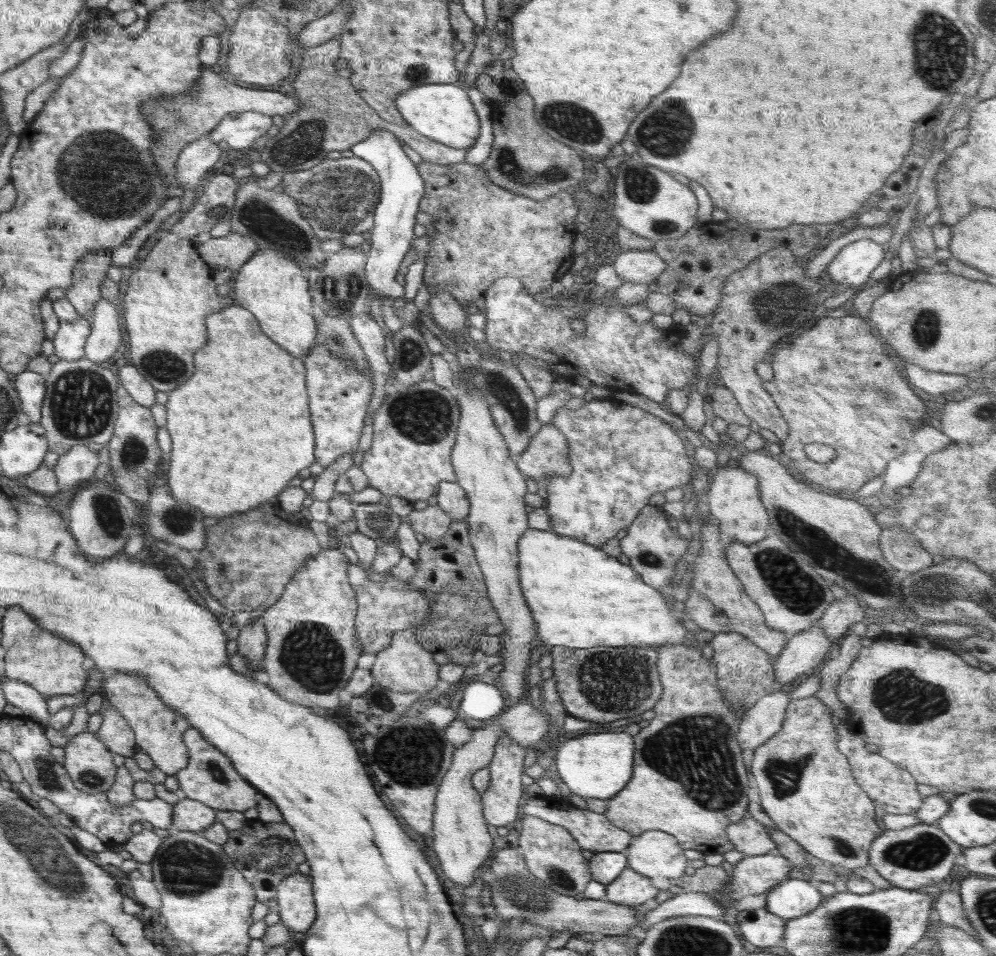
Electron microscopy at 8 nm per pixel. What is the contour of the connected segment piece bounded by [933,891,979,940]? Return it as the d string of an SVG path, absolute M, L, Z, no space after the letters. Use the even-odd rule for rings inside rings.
M936 891L934 897L936 897L936 902L934 902L933 908L938 912L938 918L943 923L961 928L979 940L973 924L966 916L961 896L957 891Z

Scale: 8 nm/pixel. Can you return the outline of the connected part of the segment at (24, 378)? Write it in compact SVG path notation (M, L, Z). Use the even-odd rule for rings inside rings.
M26 370L14 376L16 392L20 396L20 404L29 420L38 423L41 417L41 407L45 398L45 376Z

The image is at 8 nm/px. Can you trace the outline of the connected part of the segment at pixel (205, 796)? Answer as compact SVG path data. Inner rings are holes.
M190 727L183 736L184 745L188 748L189 762L186 768L175 774L179 788L185 793L185 798L196 800L216 811L236 811L256 808L265 797L247 780L244 780L232 765L230 758L220 750L212 747L200 735L200 730Z

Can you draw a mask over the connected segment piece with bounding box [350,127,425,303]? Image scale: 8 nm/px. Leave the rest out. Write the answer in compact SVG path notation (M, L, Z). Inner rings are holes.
M384 127L375 128L371 136L355 144L350 150L357 157L369 162L376 169L381 180L381 197L374 211L374 224L366 235L369 242L372 243L372 247L366 255L366 265L364 268L367 282L378 299L381 300L384 297L394 298L399 303L403 299L405 288L400 286L395 279L404 257L411 248L412 239L416 238L413 230L414 224L416 224L416 214L419 211L419 204L425 193L425 182L418 172L417 165L410 160L404 149L402 149L399 139L391 132L385 130Z

